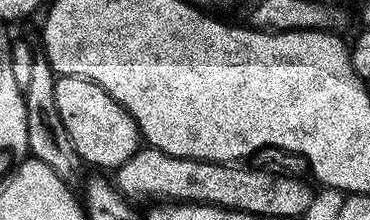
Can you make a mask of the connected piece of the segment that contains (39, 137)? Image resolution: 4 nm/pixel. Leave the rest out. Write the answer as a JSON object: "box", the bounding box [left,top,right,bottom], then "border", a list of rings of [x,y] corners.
{"box":[24,51,84,188],"border":[[[42,51],[35,52],[32,60],[34,61],[33,72],[30,73],[30,82],[24,89],[28,150],[33,158],[44,161],[46,165],[54,169],[68,187],[79,188],[84,180],[84,172],[82,173],[84,162],[77,150],[74,149],[69,133],[66,132],[66,127],[58,114],[54,94],[56,74]]]}

